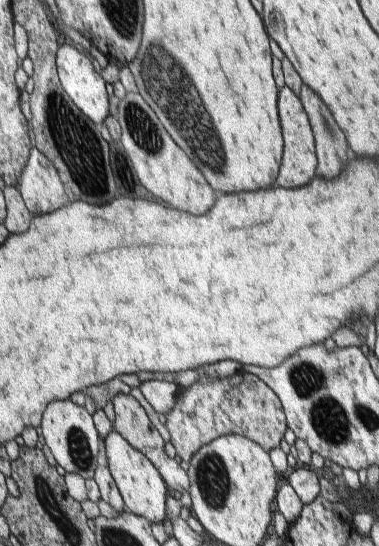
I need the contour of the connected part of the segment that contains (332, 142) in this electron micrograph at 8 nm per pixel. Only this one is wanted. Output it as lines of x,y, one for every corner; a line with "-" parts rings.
305,83
300,98
316,135
317,175
335,179
342,174
345,161
349,159
348,137
321,96

